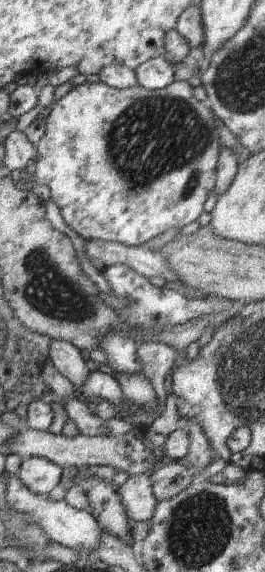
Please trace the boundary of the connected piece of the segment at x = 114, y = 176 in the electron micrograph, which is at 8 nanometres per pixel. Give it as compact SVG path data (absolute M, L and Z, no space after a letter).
M176 80L166 88L156 90L150 90L138 84L127 89L115 89L101 81L78 85L64 97L51 104L50 113L46 117L45 134L35 146L38 151L35 172L31 175L26 174L26 177L35 180L37 184L46 184L50 188L53 203L60 208L66 224L84 239L98 239L138 247L148 240L152 240L158 234L166 232L168 228L178 226L183 230L187 224L194 222L202 214L204 202L213 192L222 146L219 139L218 118L210 110L208 103L197 100L192 95L192 91L193 87L190 86L188 81Z

